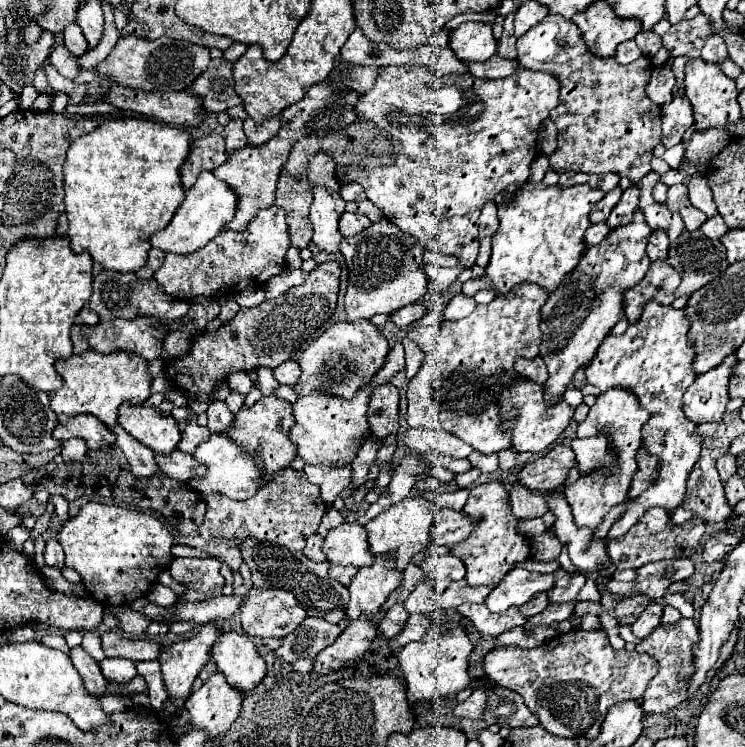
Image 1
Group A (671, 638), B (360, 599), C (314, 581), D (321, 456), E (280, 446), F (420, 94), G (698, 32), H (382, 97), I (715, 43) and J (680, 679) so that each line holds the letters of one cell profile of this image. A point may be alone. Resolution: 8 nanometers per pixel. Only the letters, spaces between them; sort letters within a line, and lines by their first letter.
A J
B
C
D
E
F H
G
I

